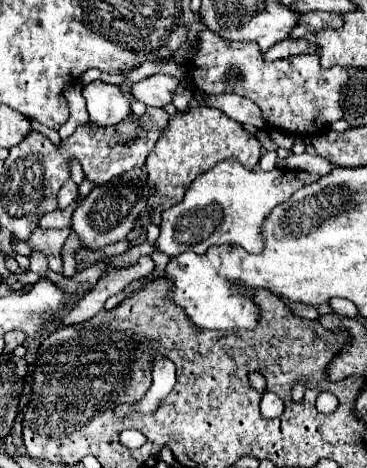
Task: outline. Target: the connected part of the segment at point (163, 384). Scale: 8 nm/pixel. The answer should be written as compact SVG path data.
M158 357L156 361L153 363L153 371L152 371L152 385L146 393L146 397L138 403L138 405L120 405L118 409L116 409L116 415L118 417L124 417L126 413L130 413L130 411L140 411L140 413L152 413L152 411L156 411L156 407L160 405L160 401L172 391L172 387L174 387L174 383L176 383L176 371L174 371L174 365L168 361L168 359L164 359L164 357Z

